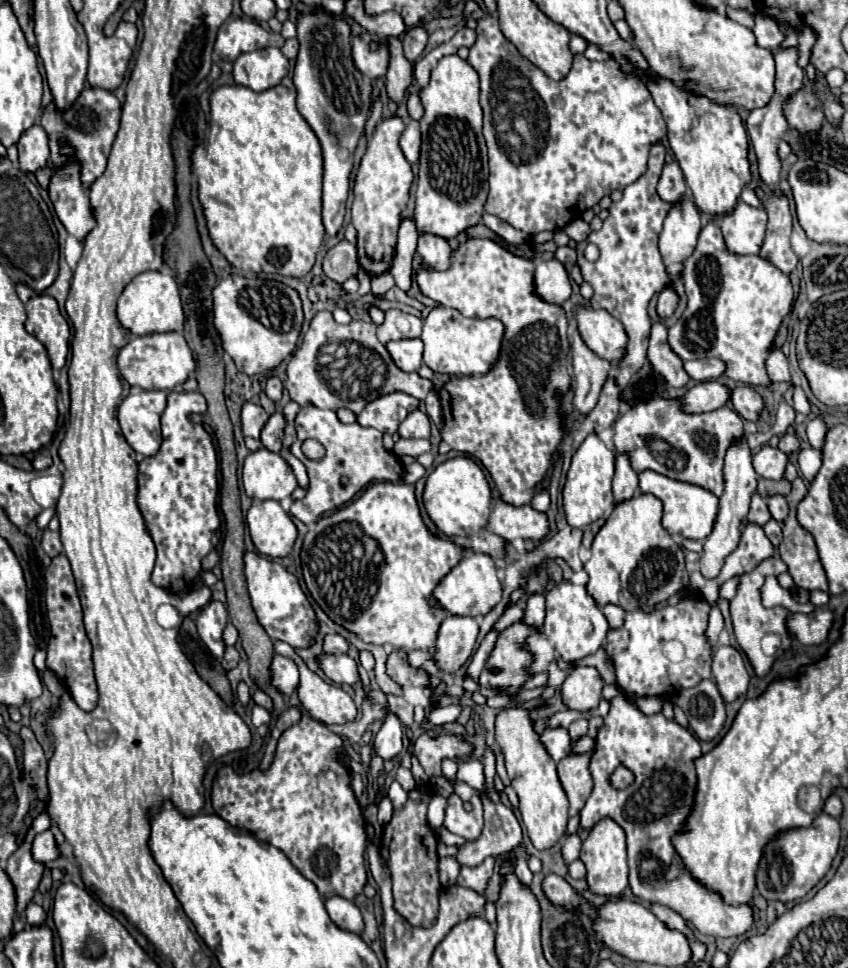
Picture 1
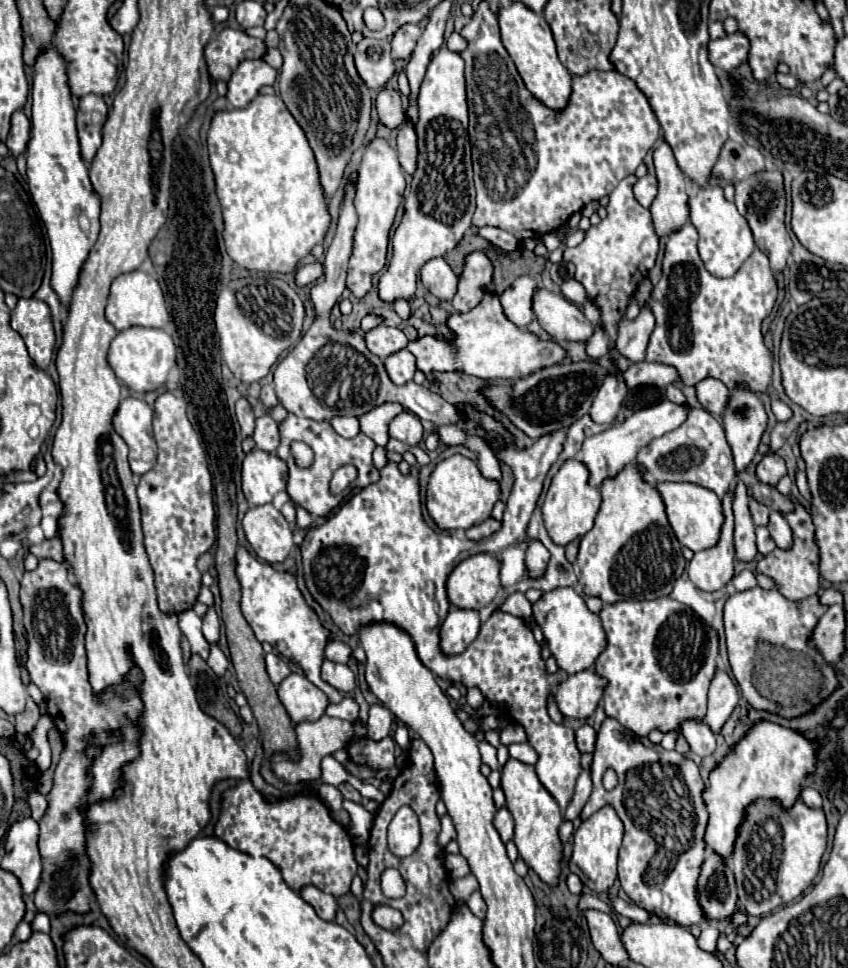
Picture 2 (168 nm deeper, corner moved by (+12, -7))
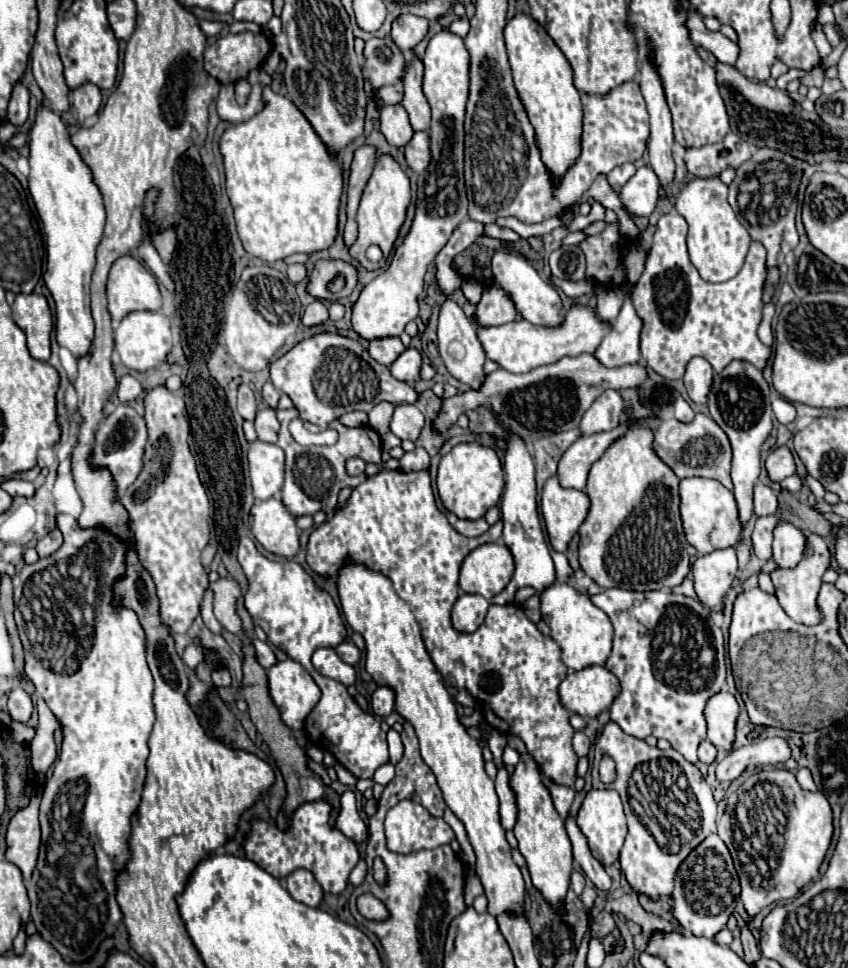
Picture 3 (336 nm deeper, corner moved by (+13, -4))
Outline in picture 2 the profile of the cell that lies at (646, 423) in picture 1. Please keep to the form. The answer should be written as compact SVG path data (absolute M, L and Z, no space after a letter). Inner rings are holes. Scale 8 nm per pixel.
M692 409L688 419L676 431L644 445L636 455L636 465L644 469L644 481L652 485L660 481L688 481L714 491L718 497L722 497L736 479L732 449L726 441L724 427L704 409Z

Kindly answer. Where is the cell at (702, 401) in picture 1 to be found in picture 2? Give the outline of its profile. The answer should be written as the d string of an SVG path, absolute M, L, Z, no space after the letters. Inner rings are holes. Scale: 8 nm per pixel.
M662 401L658 405L652 405L652 407L636 411L632 417L628 417L618 427L610 427L608 431L598 433L598 435L586 439L584 445L582 445L582 461L584 461L584 465L590 471L590 483L592 483L592 487L600 489L606 479L616 477L624 467L628 467L634 461L636 451L640 447L644 447L646 443L650 443L656 437L662 437L668 431L678 429L686 421L688 413L690 413L690 405L688 403L676 405L672 401Z

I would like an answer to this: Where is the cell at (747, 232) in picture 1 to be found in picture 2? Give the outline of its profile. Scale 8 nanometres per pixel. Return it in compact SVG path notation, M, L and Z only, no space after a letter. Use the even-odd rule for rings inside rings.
M710 185L706 189L700 189L690 199L690 221L700 233L700 241L698 241L700 257L706 269L716 277L734 275L738 267L744 263L744 259L754 251L754 239L748 221L738 213L734 203L724 199L720 185Z

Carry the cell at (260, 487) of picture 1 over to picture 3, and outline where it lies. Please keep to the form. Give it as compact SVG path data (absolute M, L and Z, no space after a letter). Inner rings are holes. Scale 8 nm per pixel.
M255 440L249 446L251 486L257 500L269 500L279 494L285 474L285 454L277 444Z

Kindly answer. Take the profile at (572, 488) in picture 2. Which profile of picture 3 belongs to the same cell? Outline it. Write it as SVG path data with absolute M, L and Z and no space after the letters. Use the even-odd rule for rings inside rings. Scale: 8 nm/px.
M551 476L541 492L541 512L553 550L567 552L573 534L587 518L587 496L561 488L557 476Z

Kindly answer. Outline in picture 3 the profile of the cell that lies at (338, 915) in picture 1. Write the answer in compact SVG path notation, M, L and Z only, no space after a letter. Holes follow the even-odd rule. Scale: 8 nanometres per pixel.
M293 870L289 876L287 876L287 892L307 904L307 906L319 906L319 902L323 900L323 890L319 886L319 882L315 880L315 876L309 872L309 870Z

